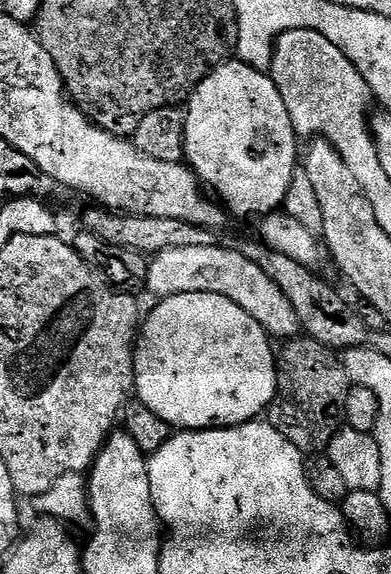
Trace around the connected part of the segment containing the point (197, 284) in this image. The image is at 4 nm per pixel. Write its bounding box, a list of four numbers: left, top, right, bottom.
[146,246,301,338]

